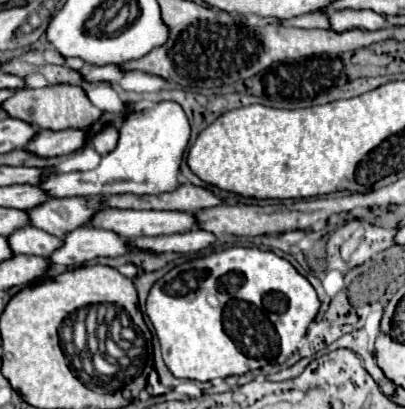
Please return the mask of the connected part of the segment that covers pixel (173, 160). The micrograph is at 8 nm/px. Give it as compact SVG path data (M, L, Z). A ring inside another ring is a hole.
M174 101L156 103L144 111L136 111L126 117L120 127L120 139L114 151L102 157L100 165L92 171L80 173L52 173L42 189L52 197L82 197L82 195L114 195L114 193L134 193L134 195L156 195L174 191L180 181L180 163L184 149L188 147L190 125L184 109Z

